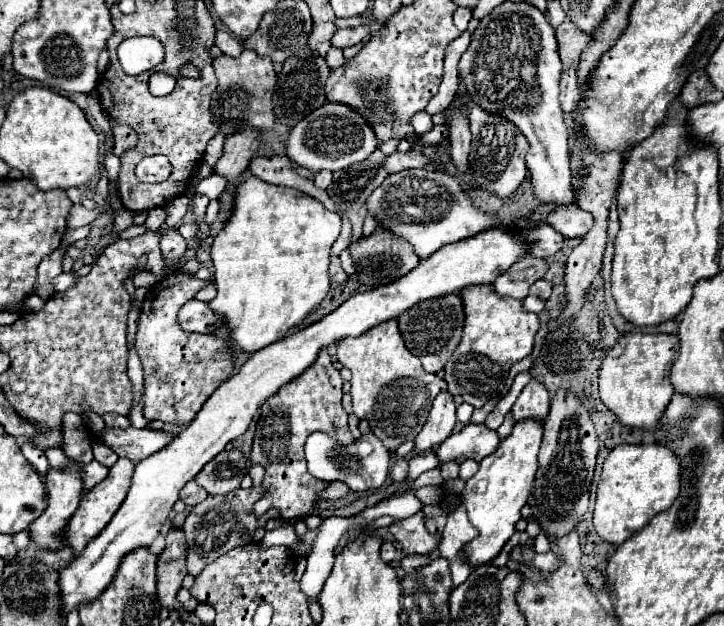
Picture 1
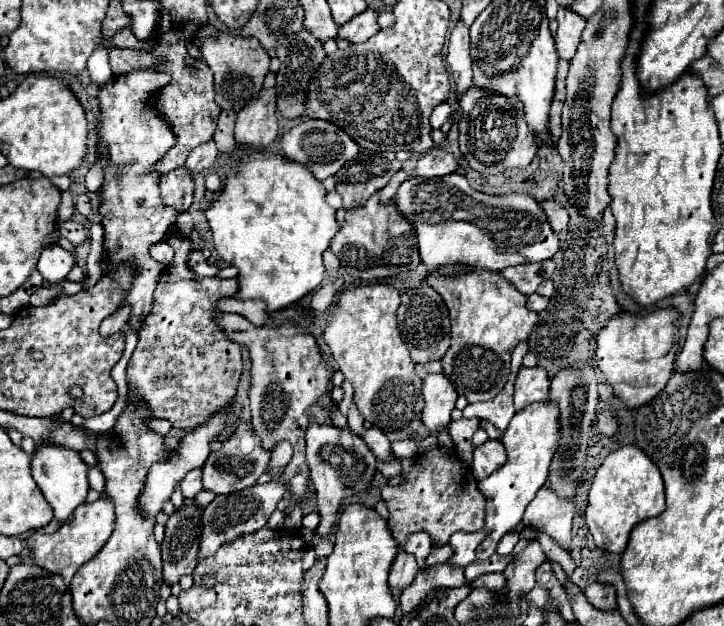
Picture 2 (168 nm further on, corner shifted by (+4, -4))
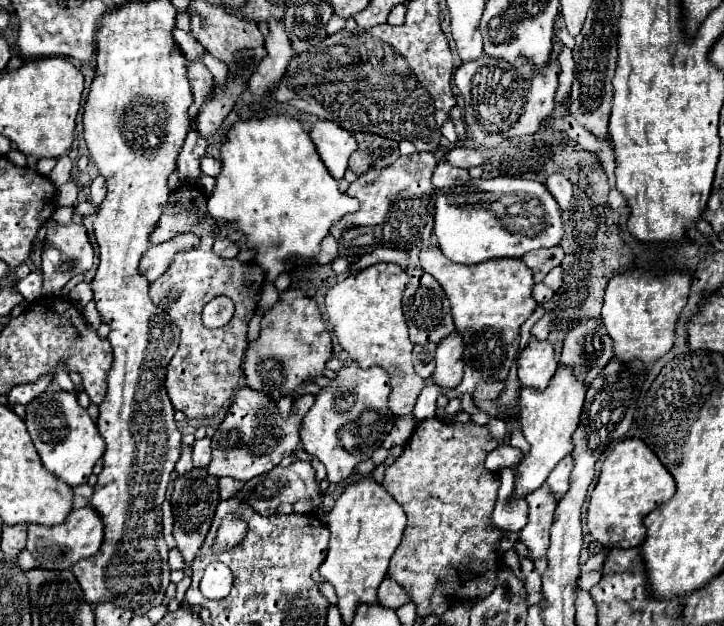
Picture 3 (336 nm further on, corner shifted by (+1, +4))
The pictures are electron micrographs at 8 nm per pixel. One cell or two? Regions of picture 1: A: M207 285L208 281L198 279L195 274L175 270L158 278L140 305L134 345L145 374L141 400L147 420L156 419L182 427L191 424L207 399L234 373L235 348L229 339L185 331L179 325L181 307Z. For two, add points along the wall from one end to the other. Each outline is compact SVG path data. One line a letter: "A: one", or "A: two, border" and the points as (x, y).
A: one

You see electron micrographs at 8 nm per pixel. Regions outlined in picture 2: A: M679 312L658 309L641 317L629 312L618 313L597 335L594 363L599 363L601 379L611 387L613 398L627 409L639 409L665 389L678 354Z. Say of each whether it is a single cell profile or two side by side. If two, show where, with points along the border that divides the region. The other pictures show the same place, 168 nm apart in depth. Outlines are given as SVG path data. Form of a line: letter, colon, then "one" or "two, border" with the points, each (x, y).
A: one

